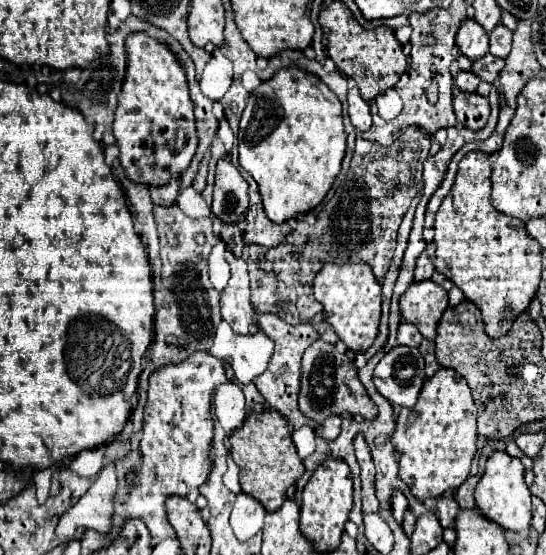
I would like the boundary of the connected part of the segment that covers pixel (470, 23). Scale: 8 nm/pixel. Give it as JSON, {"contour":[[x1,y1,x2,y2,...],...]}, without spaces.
{"contour":[[466,18,458,28,456,46,470,60,478,60,488,52,488,32,476,20]]}

